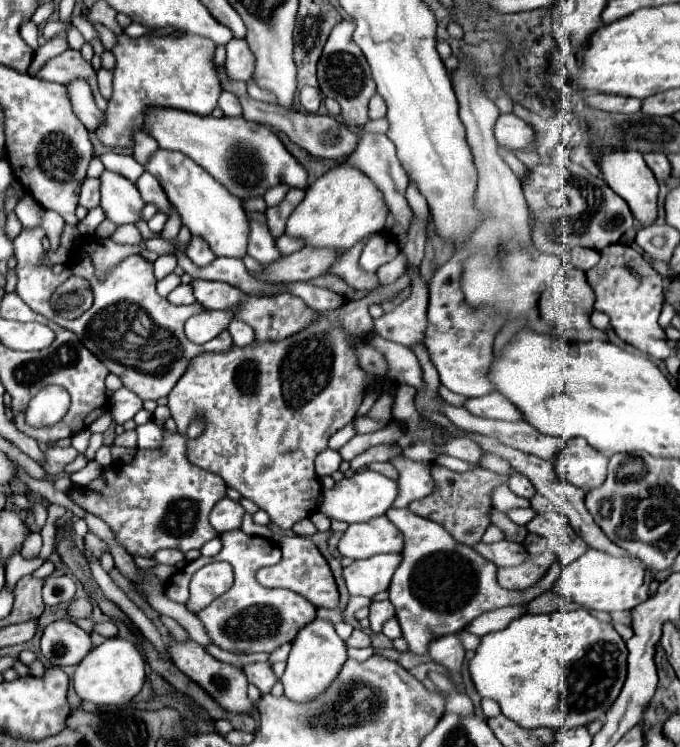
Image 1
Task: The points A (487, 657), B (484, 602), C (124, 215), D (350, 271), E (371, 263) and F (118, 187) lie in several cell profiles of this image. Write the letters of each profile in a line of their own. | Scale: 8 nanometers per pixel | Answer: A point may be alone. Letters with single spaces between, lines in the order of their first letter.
A
B
C F
D
E

